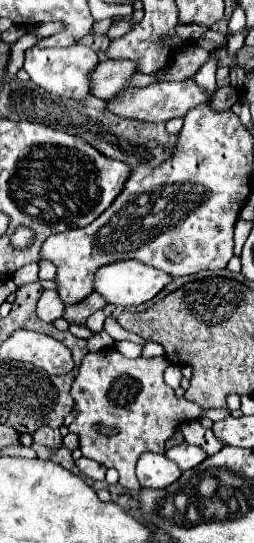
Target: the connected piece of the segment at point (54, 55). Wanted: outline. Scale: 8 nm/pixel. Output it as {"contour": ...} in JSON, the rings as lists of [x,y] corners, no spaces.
{"contour":[[[74,43],[70,47],[52,47],[52,49],[42,49],[42,47],[32,47],[26,51],[26,61],[24,61],[24,69],[30,75],[30,79],[42,87],[44,91],[52,93],[52,95],[60,95],[66,99],[74,99],[74,101],[84,101],[92,95],[90,91],[90,75],[94,71],[94,67],[98,65],[98,55],[82,45],[82,43]]]}

